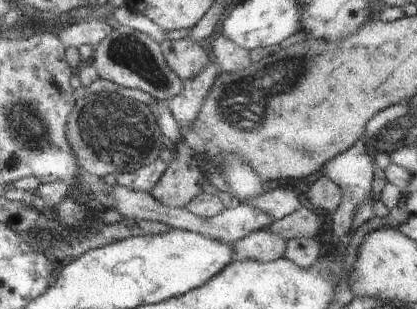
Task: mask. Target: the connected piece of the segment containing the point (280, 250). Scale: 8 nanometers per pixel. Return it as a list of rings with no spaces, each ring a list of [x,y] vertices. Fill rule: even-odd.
[[[257,231],[234,244],[235,261],[271,262],[286,255],[288,242],[270,231]]]

